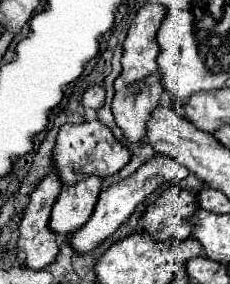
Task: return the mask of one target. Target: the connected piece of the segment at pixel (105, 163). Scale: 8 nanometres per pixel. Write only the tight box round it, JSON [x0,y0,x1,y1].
[52,121,130,185]

